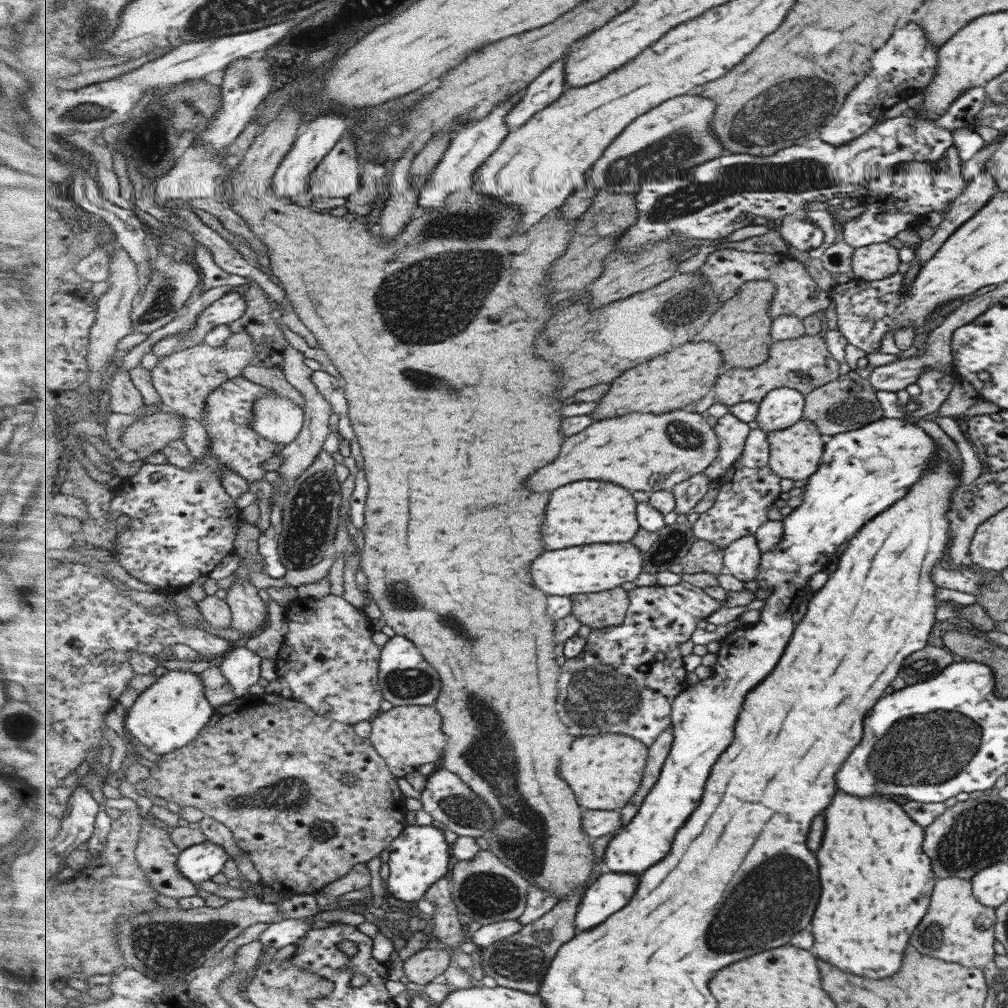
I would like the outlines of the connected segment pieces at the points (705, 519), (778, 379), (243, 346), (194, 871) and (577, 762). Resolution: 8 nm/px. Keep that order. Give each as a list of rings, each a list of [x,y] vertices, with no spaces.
[[[760,428],[751,431],[743,455],[719,480],[720,491],[713,506],[694,522],[698,540],[726,549],[739,538],[756,535],[762,524],[769,521],[769,510],[781,496],[781,477],[771,469],[771,443],[767,436],[768,432]]]
[[[803,336],[796,340],[774,341],[770,358],[759,367],[724,370],[714,385],[711,395],[728,408],[741,402],[760,403],[773,390],[786,387],[799,390],[806,396],[811,390],[838,378],[839,368],[819,336]]]
[[[245,333],[232,334],[226,346],[222,348],[214,348],[202,342],[194,348],[161,358],[157,366],[151,370],[154,388],[169,410],[179,411],[201,423],[207,410],[207,397],[227,380],[239,376],[253,362],[255,356],[252,339]]]
[[[208,841],[182,849],[177,860],[177,869],[185,879],[199,884],[221,873],[228,861],[227,850],[223,846]]]
[[[601,734],[599,738],[579,738],[571,752],[559,760],[559,774],[571,786],[579,804],[591,810],[617,810],[629,805],[646,774],[650,747],[627,734]]]

